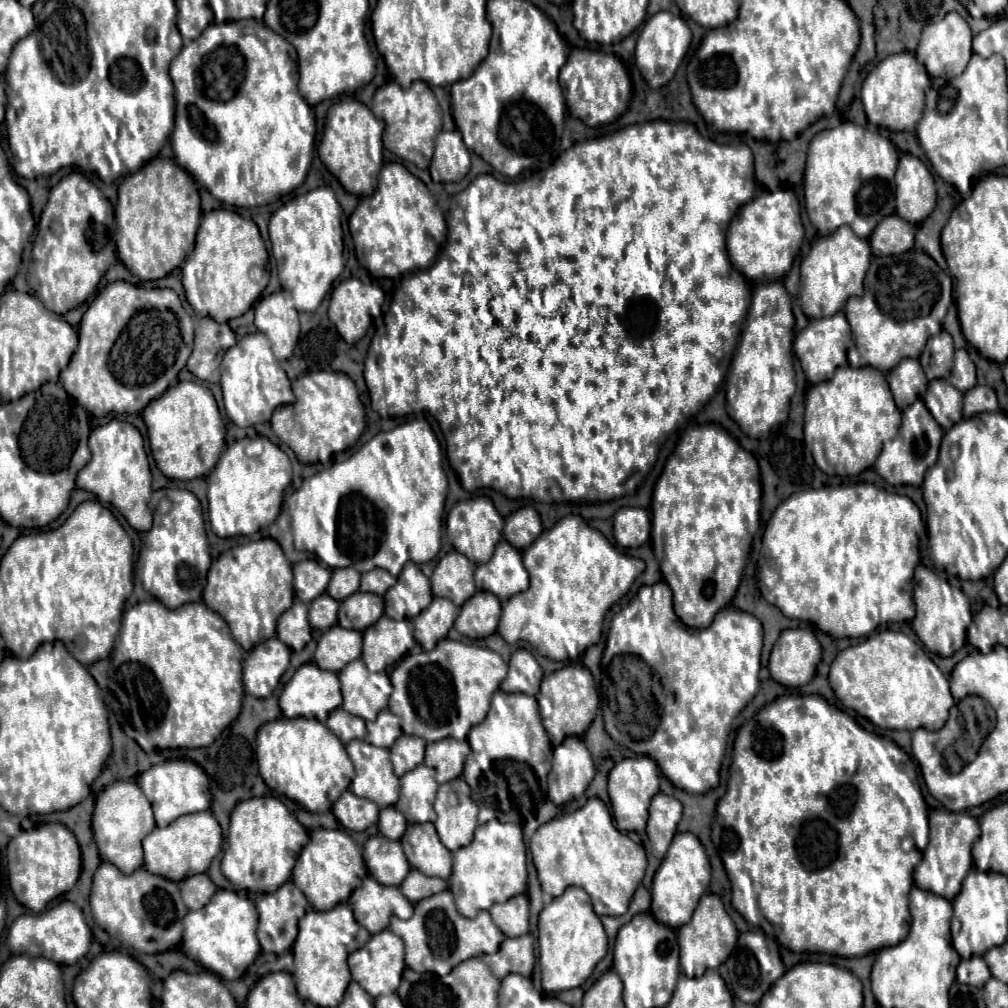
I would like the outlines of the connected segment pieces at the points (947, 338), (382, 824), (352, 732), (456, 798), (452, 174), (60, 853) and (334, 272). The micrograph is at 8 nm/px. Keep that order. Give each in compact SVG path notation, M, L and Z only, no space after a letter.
M942 330L940 334L936 334L928 340L928 346L926 346L924 354L920 356L920 362L924 366L928 380L948 378L948 374L952 370L952 358L954 358L952 336L946 330Z
M388 806L388 808L382 808L380 810L380 820L378 820L378 828L380 828L380 834L384 834L386 838L392 838L392 840L400 840L400 836L404 834L406 830L406 818L402 812L398 812L394 806Z
M342 708L332 710L332 714L326 720L326 726L340 738L342 744L348 744L350 740L356 740L356 738L364 738L366 736L364 720L358 718L358 716L348 714Z
M464 778L450 780L438 788L434 810L438 814L434 826L442 844L450 852L472 842L472 834L478 824L478 806L472 800L470 786L464 782Z
M442 130L436 138L436 150L430 164L434 182L458 182L470 170L470 152L464 146L460 132Z
M42 824L20 832L10 840L6 858L10 888L16 900L32 912L44 910L52 898L68 892L80 876L80 848L74 834L64 824Z
M322 186L294 196L270 218L270 242L278 262L279 290L288 294L290 304L298 312L314 312L344 270L341 216L342 208L332 188Z

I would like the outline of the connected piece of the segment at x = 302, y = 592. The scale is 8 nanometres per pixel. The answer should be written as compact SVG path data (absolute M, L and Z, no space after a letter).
M302 560L294 564L294 590L302 602L312 602L312 598L324 594L330 582L330 568L318 560Z

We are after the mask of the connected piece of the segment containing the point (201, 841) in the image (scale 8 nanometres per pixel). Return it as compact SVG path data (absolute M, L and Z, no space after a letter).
M196 812L180 816L166 828L154 828L142 842L144 846L144 868L156 876L180 882L192 874L202 874L208 870L210 862L222 850L222 828L212 816L212 812Z

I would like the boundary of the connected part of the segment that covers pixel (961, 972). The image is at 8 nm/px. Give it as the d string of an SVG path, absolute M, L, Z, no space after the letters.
M972 956L968 960L962 960L958 964L958 982L962 984L970 984L970 986L978 986L982 988L984 982L988 982L990 978L990 970L984 962L982 956Z

